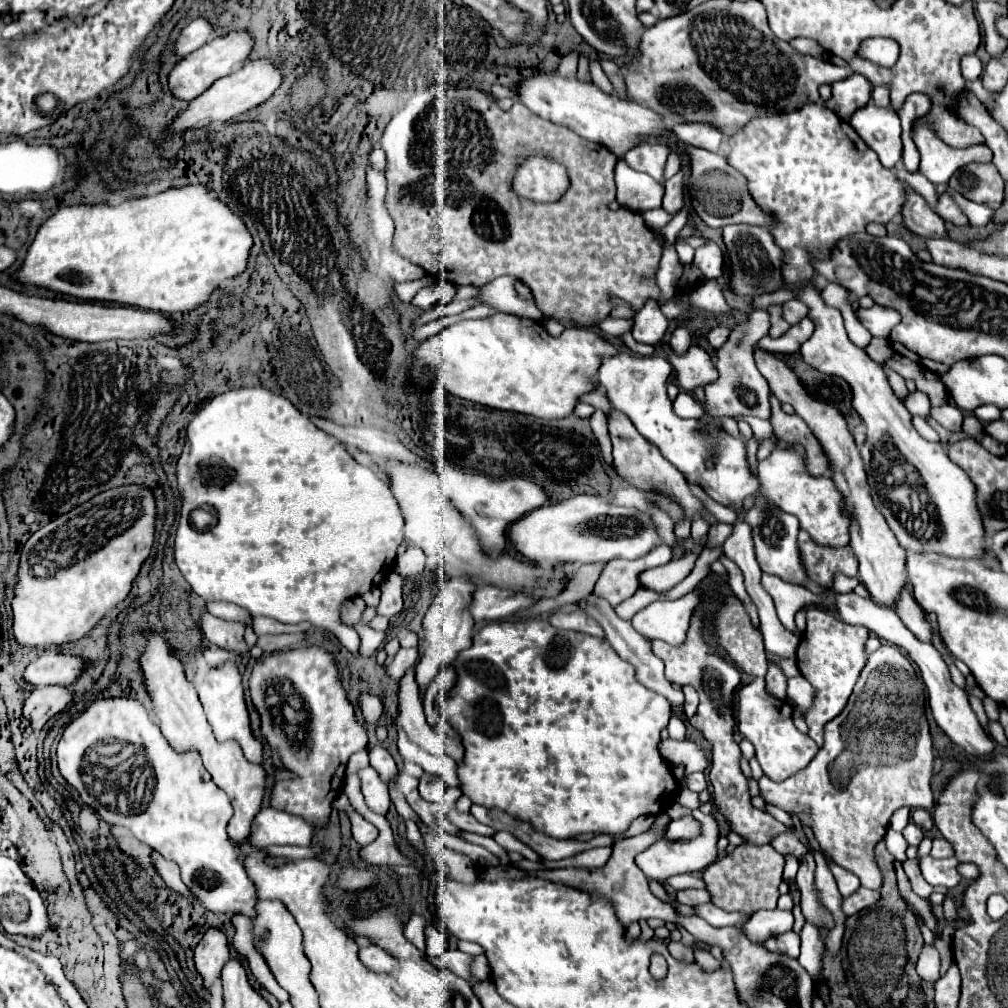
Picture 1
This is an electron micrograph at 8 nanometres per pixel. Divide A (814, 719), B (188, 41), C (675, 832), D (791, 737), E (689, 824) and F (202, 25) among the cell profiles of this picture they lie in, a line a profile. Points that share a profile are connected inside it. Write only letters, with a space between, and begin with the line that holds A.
A
B F
C E
D

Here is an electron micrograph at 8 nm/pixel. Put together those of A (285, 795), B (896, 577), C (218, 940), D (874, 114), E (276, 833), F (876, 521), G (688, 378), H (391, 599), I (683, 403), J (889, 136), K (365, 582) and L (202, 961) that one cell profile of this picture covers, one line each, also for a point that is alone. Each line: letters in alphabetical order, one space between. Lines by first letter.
A
B F
C L
D J
E
G
H
I
K

